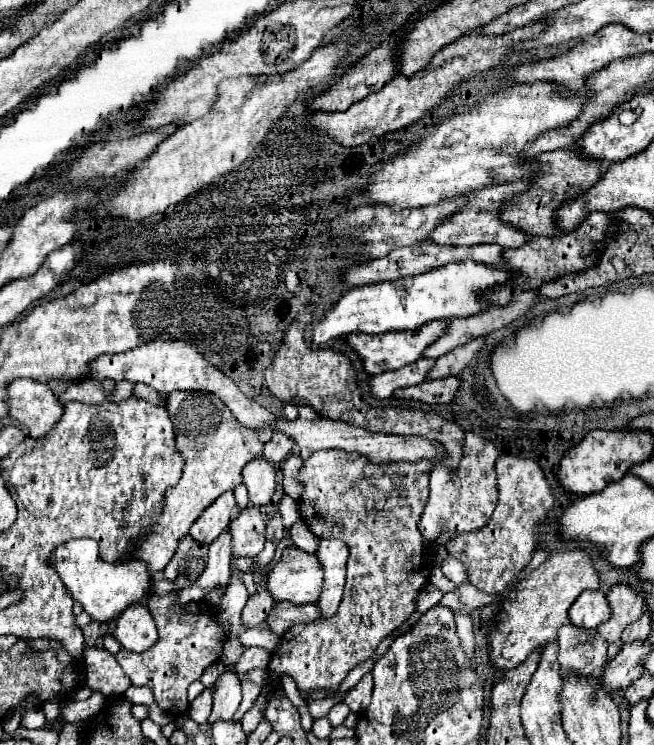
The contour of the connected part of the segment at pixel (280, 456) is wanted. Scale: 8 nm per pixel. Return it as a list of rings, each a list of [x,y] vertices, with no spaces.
[[[274,434],[264,444],[262,458],[268,460],[268,462],[272,462],[272,464],[278,464],[278,462],[286,460],[286,456],[290,456],[290,452],[292,452],[292,440],[284,438],[284,434]]]

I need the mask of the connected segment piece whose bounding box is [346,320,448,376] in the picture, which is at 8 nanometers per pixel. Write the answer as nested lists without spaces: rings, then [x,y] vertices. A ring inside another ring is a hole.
[[[434,320],[434,322],[424,324],[418,330],[388,332],[388,334],[378,334],[378,336],[372,336],[372,334],[350,334],[350,336],[346,336],[346,344],[350,344],[354,352],[358,352],[366,374],[374,376],[374,374],[380,374],[380,372],[398,370],[404,364],[410,364],[410,362],[418,360],[422,356],[424,348],[428,348],[432,342],[436,342],[436,338],[440,338],[440,334],[444,332],[446,324],[448,322],[444,322],[444,320]]]

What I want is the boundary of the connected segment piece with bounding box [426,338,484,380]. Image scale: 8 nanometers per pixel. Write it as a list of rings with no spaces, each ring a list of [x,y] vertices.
[[[474,338],[472,342],[458,346],[456,350],[452,350],[450,354],[444,354],[436,360],[436,366],[426,374],[426,380],[434,380],[434,378],[446,378],[446,376],[456,376],[460,374],[468,362],[478,354],[478,350],[482,348],[484,338]]]

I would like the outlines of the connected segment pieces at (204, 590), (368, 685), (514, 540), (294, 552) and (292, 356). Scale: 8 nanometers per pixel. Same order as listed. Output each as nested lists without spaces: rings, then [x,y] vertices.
[[[228,530],[222,532],[212,544],[208,552],[208,566],[202,576],[188,588],[184,588],[184,604],[186,602],[202,602],[216,588],[226,588],[230,582],[230,542]]]
[[[366,674],[344,698],[344,702],[356,712],[364,712],[364,708],[370,706],[370,698],[372,698],[372,676]]]
[[[500,456],[496,462],[500,500],[490,522],[470,534],[462,534],[446,544],[450,556],[462,562],[468,582],[486,594],[506,596],[512,578],[526,568],[536,546],[538,522],[542,522],[554,506],[554,494],[536,460]]]
[[[294,546],[282,550],[280,560],[268,572],[266,586],[274,602],[312,604],[322,590],[324,570],[316,554],[306,554]]]
[[[300,312],[300,318],[296,318],[296,322],[288,328],[284,344],[278,350],[278,354],[274,356],[272,366],[266,370],[268,390],[282,404],[306,404],[322,418],[342,420],[352,426],[360,426],[368,432],[398,434],[398,436],[422,436],[426,440],[436,440],[440,446],[444,446],[444,462],[440,462],[440,464],[448,466],[450,470],[458,468],[458,464],[462,460],[462,444],[464,444],[464,432],[460,430],[458,424],[446,422],[442,416],[428,414],[422,410],[372,408],[362,398],[362,392],[356,384],[356,372],[354,372],[350,360],[344,354],[338,354],[334,350],[314,348],[304,340],[304,330],[308,324],[310,324],[310,312]]]

